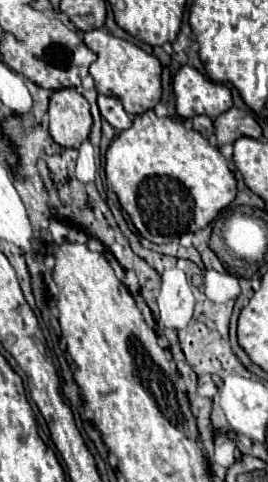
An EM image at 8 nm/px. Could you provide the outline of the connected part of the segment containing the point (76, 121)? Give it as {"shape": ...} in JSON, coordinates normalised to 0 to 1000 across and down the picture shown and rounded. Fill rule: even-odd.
{"shape":[[[220,185],[183,201],[183,276],[228,301],[287,309],[340,272],[325,205],[280,185]]]}

